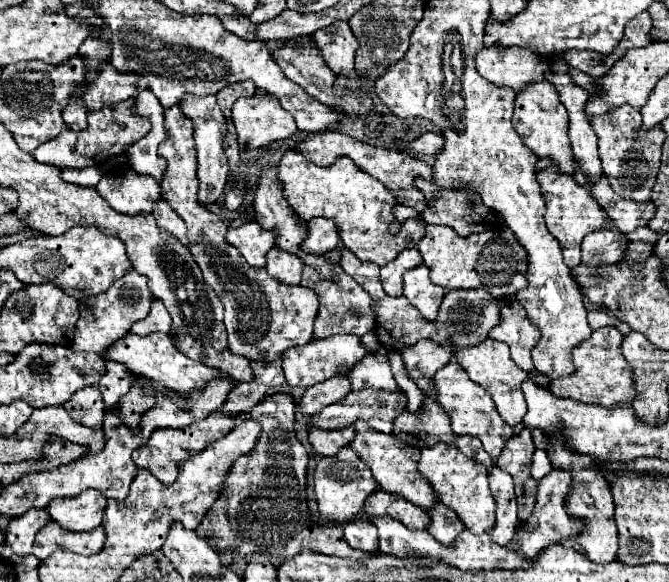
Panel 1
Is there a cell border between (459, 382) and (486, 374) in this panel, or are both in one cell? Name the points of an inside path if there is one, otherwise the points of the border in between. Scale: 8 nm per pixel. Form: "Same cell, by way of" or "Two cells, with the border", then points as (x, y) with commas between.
Two cells, with the border (455, 359), (465, 369), (471, 381), (479, 384), (489, 393), (503, 421), (513, 428)

